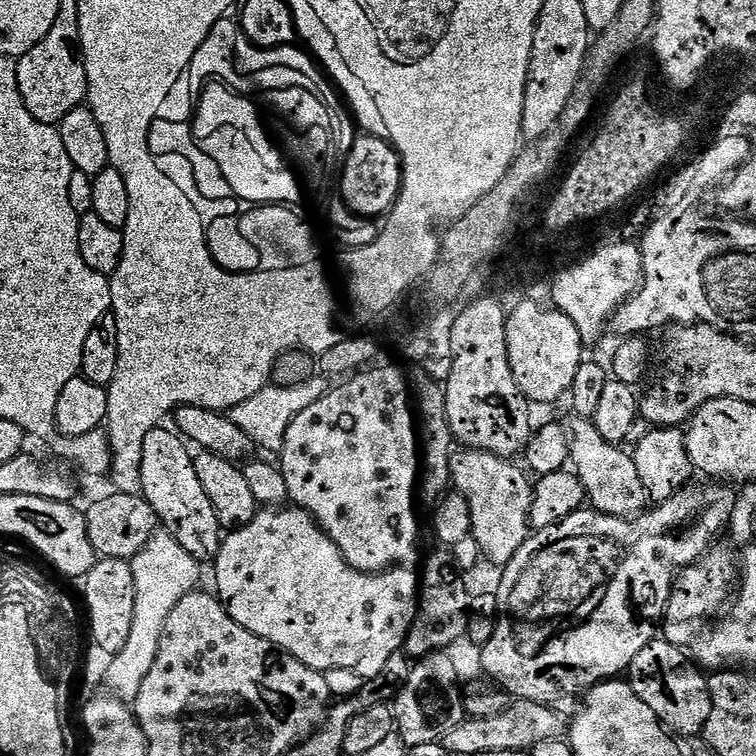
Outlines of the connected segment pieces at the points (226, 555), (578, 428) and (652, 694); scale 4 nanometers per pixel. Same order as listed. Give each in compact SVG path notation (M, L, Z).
M288 506L283 510L257 511L255 518L246 526L231 529L223 537L220 552L214 558L215 564L215 595L230 614L230 618L234 618L234 622L238 622L238 626L250 630L250 634L258 634L258 638L266 638L266 642L270 642L275 648L280 648L283 652L289 652L294 658L298 658L298 662L310 666L316 672L326 673L330 670L354 670L365 681L374 678L378 674L382 674L382 666L386 666L390 654L403 649L406 634L416 617L418 597L422 587L421 577L417 573L415 576L412 573L413 569L408 566L387 568L385 572L359 572L358 570L354 570L344 561L342 554L338 550L338 546L334 546L334 542L330 542L328 535L316 525L315 520L313 520L309 512L305 512L304 509L295 506Z
M576 418L570 424L570 460L581 486L584 487L586 500L597 512L608 516L631 518L647 509L650 501L638 478L638 466L634 466L631 455L618 444L606 442L602 434L592 425L591 419Z
M666 638L650 641L638 653L638 658L634 658L627 670L626 679L632 685L634 694L638 694L638 698L642 698L650 710L654 710L669 733L677 737L699 737L703 733L712 705L708 676L681 645L672 644Z

